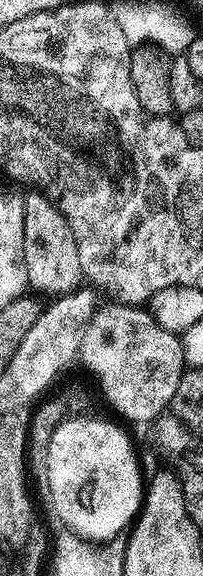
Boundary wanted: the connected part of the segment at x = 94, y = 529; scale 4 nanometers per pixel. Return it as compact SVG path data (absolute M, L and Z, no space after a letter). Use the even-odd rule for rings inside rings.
M79 416L62 421L50 438L48 496L56 511L55 519L71 532L84 540L109 540L121 535L142 507L140 464L131 438L119 428L119 423Z

